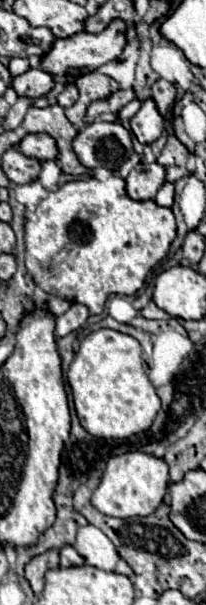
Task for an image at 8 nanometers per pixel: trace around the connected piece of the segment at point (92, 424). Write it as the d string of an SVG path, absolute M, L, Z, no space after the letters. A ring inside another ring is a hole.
M99 329L89 333L69 367L67 381L73 391L73 403L77 395L77 415L91 435L105 439L125 439L151 427L161 401L155 387L143 371L142 348L131 335Z

